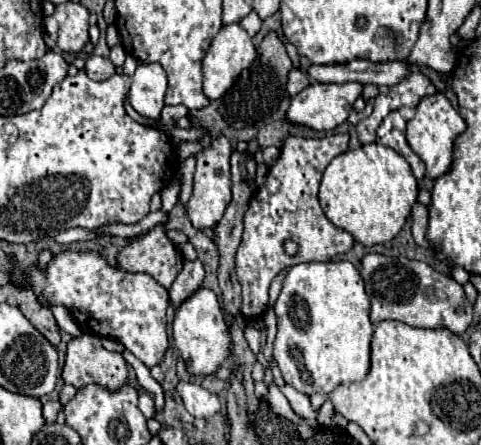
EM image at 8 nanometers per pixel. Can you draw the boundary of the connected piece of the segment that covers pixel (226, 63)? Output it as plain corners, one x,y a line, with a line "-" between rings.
239,24
223,26
219,30
219,34
213,38
207,56
203,58
203,92
205,92
205,96
209,100
221,98
231,88
235,78
241,74
241,70
249,68
255,58
257,58
257,52
251,42
251,36

